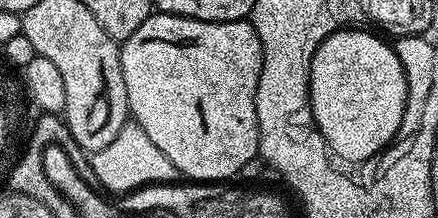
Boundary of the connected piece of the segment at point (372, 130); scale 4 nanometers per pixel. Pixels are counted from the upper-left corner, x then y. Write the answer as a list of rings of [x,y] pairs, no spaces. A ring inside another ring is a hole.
[[[340,30],[317,46],[309,74],[309,100],[312,116],[334,157],[370,161],[390,145],[402,123],[408,91],[396,49],[374,34]]]

